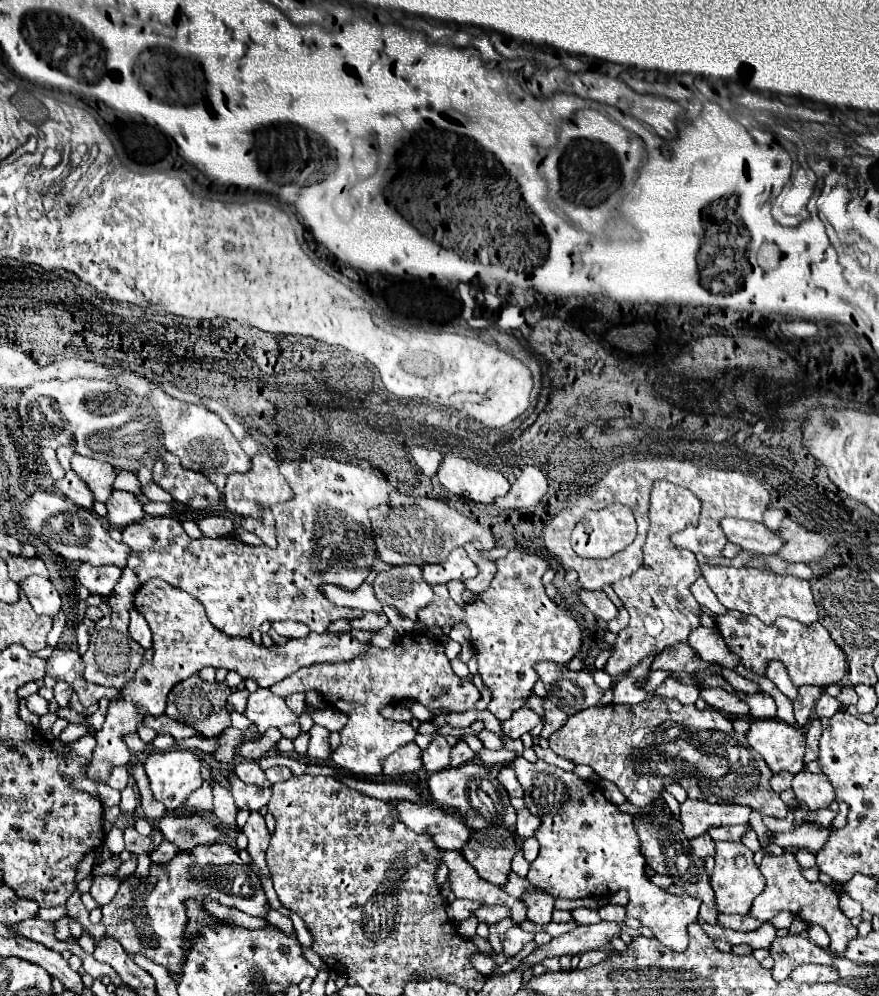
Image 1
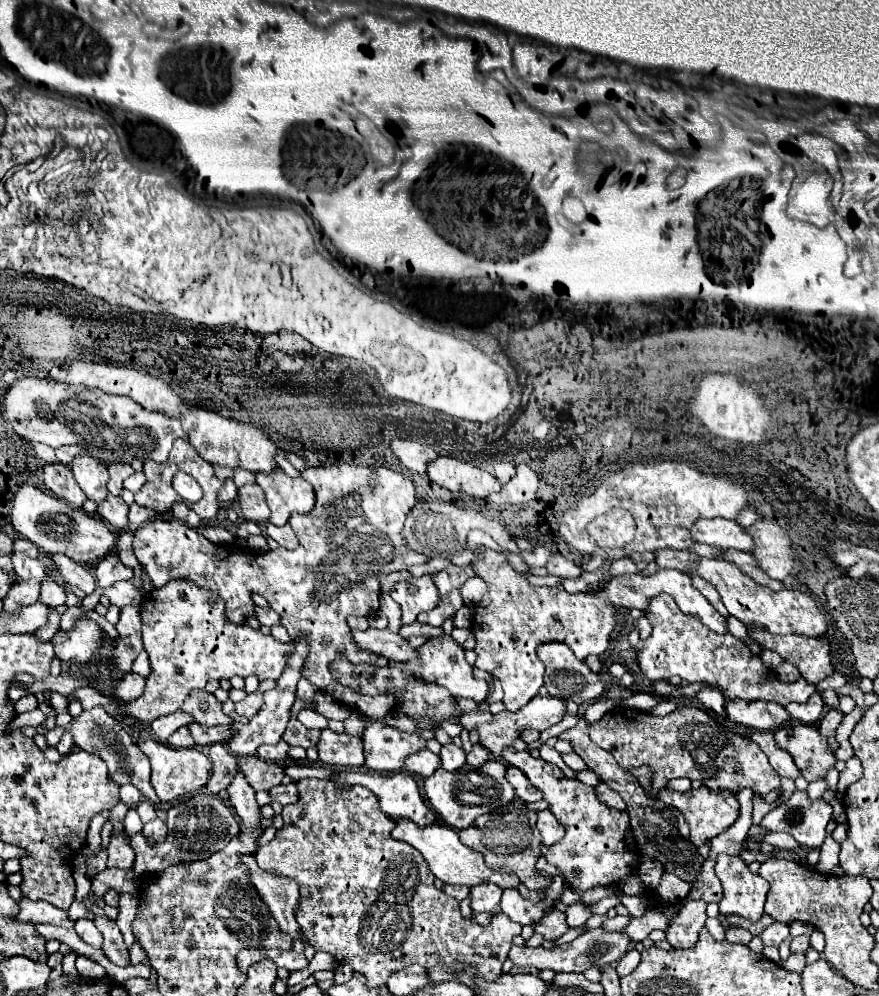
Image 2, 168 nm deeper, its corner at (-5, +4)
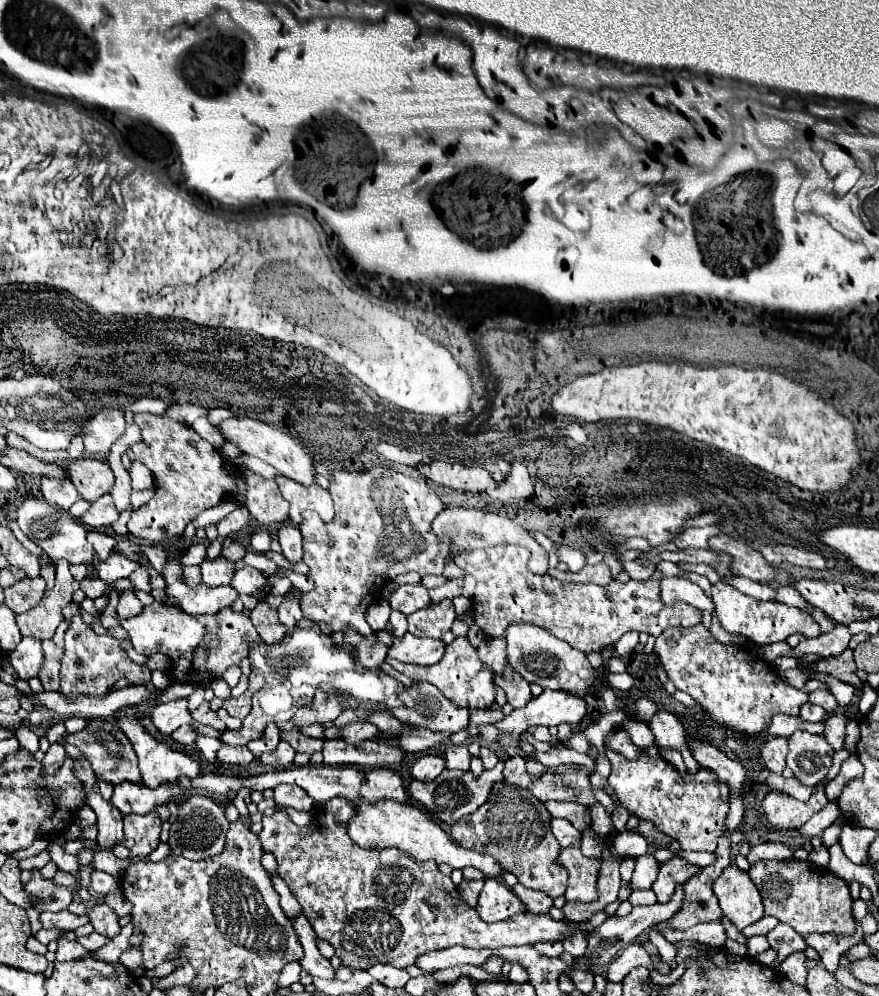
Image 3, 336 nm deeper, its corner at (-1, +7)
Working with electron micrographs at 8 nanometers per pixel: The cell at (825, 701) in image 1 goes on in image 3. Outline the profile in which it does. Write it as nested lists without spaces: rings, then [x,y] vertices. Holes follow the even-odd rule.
[[[814,690],[814,692],[810,692],[810,704],[822,706],[828,714],[832,714],[838,708],[836,698],[828,690]]]

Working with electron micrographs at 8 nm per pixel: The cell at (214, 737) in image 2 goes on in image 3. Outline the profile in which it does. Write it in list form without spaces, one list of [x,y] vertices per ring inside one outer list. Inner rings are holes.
[[[250,714],[250,716],[246,716],[246,718],[242,720],[242,726],[240,726],[238,730],[224,730],[220,740],[222,740],[222,742],[228,742],[228,744],[242,744],[242,746],[246,746],[250,740],[260,738],[264,728],[266,728],[266,720],[254,718],[254,716]]]

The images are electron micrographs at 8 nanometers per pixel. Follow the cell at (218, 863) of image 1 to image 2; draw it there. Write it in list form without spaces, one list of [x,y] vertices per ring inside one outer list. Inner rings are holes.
[[[252,855],[244,857],[242,863],[250,867],[250,881],[270,907],[274,919],[280,925],[280,931],[288,933],[292,939],[304,941],[304,933],[296,921],[298,911],[298,899],[300,899],[300,887],[298,883],[292,883],[292,879],[272,875],[270,871],[264,871],[258,867],[256,859]]]

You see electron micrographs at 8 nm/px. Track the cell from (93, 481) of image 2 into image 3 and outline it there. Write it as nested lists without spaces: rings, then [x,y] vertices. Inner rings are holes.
[[[80,458],[68,464],[68,474],[80,492],[80,496],[88,502],[94,502],[102,494],[110,492],[114,484],[114,474],[108,462],[98,458]]]

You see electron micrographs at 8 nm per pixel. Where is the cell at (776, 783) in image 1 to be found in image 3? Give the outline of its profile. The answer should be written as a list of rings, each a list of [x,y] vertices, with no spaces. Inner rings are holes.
[[[784,736],[766,738],[760,746],[760,756],[764,764],[776,774],[782,774],[782,768],[786,766],[786,752],[788,752],[788,740]]]

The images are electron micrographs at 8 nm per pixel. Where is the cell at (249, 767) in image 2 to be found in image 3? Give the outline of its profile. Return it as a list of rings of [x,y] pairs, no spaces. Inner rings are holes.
[[[222,744],[218,750],[218,760],[226,764],[236,764],[236,766],[248,766],[254,760],[254,754],[246,746]]]

